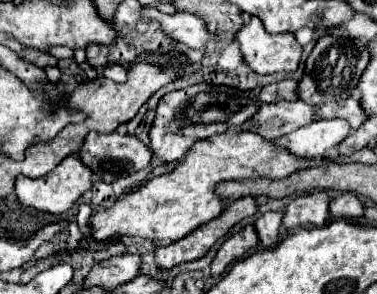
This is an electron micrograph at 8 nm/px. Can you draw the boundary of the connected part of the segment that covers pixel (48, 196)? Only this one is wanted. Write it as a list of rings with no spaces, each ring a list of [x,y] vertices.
[[[76,153],[68,155],[56,169],[52,169],[50,173],[46,173],[40,179],[30,179],[24,175],[18,175],[16,179],[16,195],[20,199],[20,203],[40,209],[40,211],[48,211],[54,215],[66,213],[72,205],[78,203],[78,199],[92,187],[92,171],[90,167],[86,167]]]

